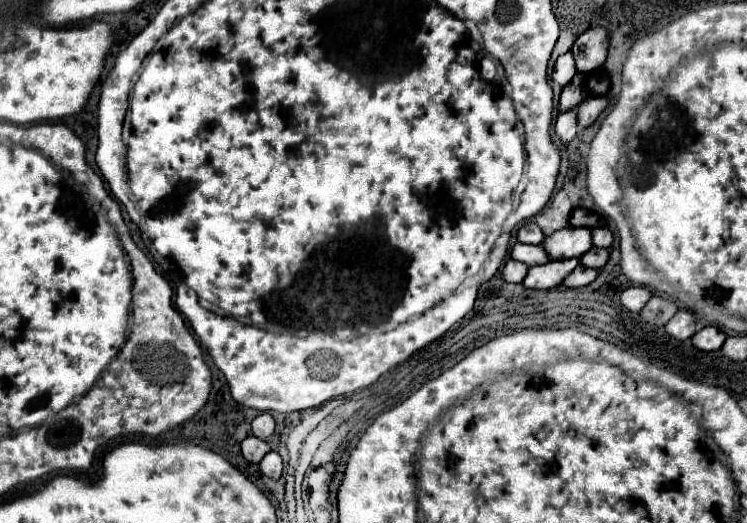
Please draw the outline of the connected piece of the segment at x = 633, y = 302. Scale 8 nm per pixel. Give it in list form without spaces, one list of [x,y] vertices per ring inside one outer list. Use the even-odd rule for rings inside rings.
[[[631,286],[631,288],[623,290],[621,304],[629,312],[639,312],[647,304],[649,298],[651,298],[651,292],[645,286]]]

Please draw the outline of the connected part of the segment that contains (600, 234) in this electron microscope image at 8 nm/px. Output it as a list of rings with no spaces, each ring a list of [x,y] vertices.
[[[593,228],[591,236],[593,236],[595,248],[609,248],[611,242],[613,242],[613,234],[607,228]]]

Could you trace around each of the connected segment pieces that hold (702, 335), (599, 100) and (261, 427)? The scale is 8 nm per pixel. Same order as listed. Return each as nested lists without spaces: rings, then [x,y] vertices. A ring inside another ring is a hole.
[[[707,326],[703,328],[701,332],[697,332],[691,340],[693,340],[693,346],[703,350],[703,352],[713,352],[713,350],[719,350],[725,342],[725,332],[715,328],[715,326]]]
[[[603,96],[587,98],[577,110],[577,126],[579,126],[579,130],[591,126],[597,120],[597,116],[605,110],[605,106],[607,106],[607,100]]]
[[[261,412],[255,420],[253,420],[253,436],[267,440],[275,430],[275,420],[269,412]]]

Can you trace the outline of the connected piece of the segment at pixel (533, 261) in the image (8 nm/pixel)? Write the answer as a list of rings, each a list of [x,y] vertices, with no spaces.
[[[515,244],[511,248],[511,258],[517,262],[523,262],[527,266],[537,266],[537,264],[547,264],[549,256],[545,254],[543,246],[529,246],[529,244]]]

